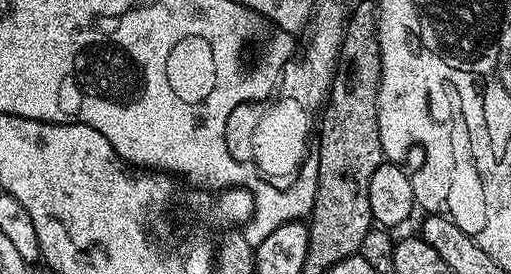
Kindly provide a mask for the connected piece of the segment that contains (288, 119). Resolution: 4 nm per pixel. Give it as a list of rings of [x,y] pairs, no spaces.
[[[282,97],[279,98],[279,101],[273,103],[273,100],[258,100],[258,101],[247,101],[243,103],[241,106],[235,107],[231,112],[229,118],[226,119],[226,124],[225,124],[225,138],[227,145],[229,147],[229,152],[232,160],[237,160],[237,161],[244,161],[245,158],[245,140],[251,139],[251,148],[253,151],[255,151],[255,156],[257,158],[257,164],[255,166],[256,170],[260,172],[260,174],[263,176],[261,177],[264,181],[267,181],[268,183],[271,184],[285,184],[288,183],[289,181],[294,179],[294,176],[299,170],[300,164],[303,163],[303,161],[306,159],[308,150],[307,149],[307,142],[309,140],[309,132],[313,130],[313,124],[311,128],[311,116],[312,113],[306,109],[306,108],[301,108],[299,102],[295,102],[292,99],[289,99],[287,97]]]

